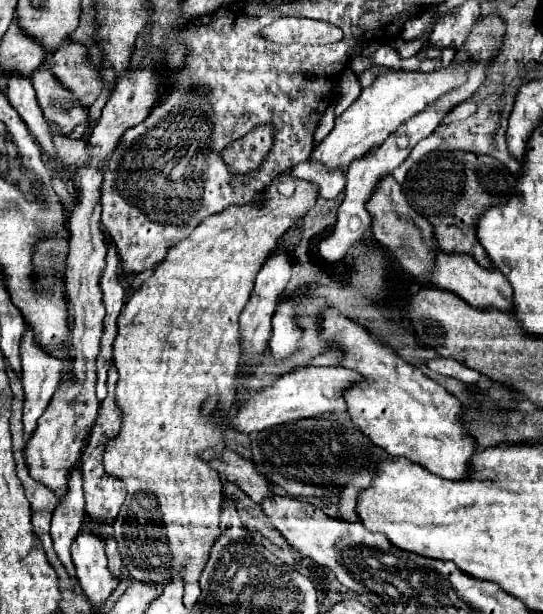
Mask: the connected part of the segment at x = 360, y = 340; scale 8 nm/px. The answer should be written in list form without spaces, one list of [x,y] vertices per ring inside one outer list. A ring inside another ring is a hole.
[[[328,308],[320,314],[320,328],[322,328],[322,338],[324,340],[332,340],[336,342],[342,350],[346,350],[346,358],[340,366],[358,370],[366,382],[360,382],[356,386],[352,386],[352,390],[348,390],[346,402],[348,402],[348,416],[350,420],[380,448],[384,448],[390,456],[402,456],[412,460],[414,464],[424,466],[426,470],[446,478],[446,480],[468,480],[468,462],[472,458],[472,454],[478,452],[476,448],[476,440],[468,434],[464,422],[462,422],[462,402],[450,394],[448,390],[444,390],[438,382],[430,380],[426,374],[422,374],[418,368],[414,368],[412,364],[408,364],[406,360],[402,360],[392,348],[388,348],[386,344],[374,340],[374,336],[368,334],[366,328],[362,328],[360,324],[352,322],[348,316],[340,314],[334,308]]]

